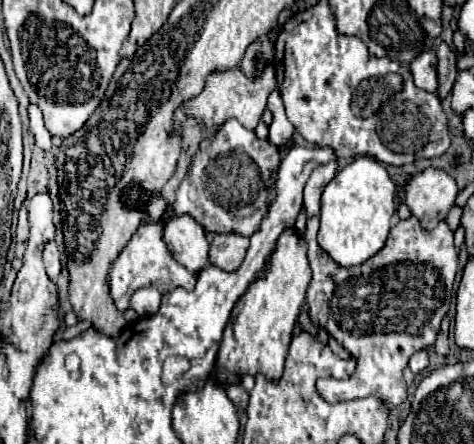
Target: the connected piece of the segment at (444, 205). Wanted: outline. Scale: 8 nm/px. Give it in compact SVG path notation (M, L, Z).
M424 168L404 182L404 202L426 230L446 218L458 196L456 180L438 168Z

